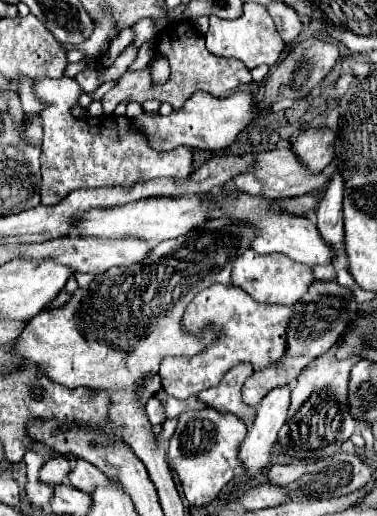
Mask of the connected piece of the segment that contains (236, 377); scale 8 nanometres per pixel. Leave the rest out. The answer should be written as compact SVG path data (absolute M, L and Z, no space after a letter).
M235 366L235 370L229 370L223 378L223 382L219 382L219 386L203 390L197 400L203 402L205 406L213 406L217 412L221 414L235 414L237 418L245 420L245 412L247 412L247 404L241 398L241 388L243 382L253 374L251 366Z

